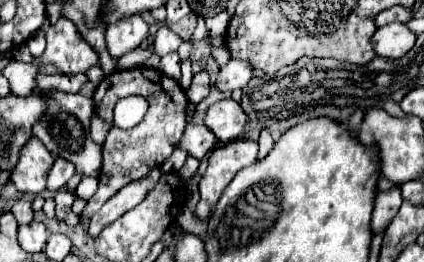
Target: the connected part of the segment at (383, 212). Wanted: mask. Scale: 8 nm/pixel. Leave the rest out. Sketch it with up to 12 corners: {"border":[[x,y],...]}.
{"border":[[395,186],[375,194],[371,232],[381,232],[397,214],[403,198]]}

